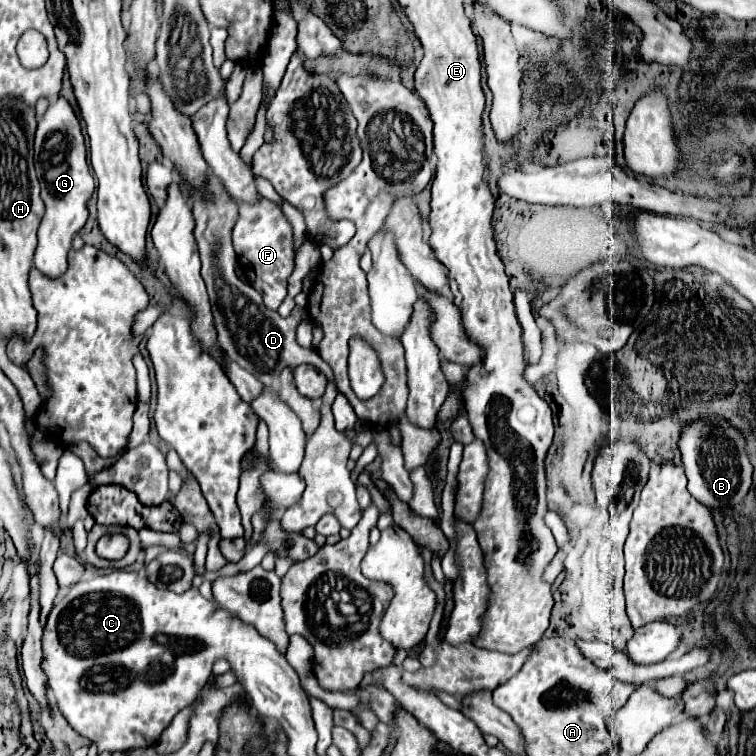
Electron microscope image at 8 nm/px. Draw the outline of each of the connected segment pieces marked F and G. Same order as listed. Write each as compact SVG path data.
M261 197L255 205L241 201L239 219L233 227L233 247L249 283L261 293L265 307L277 311L287 297L287 279L293 273L293 231L279 205Z
M59 97L55 103L51 103L39 119L39 127L35 133L35 169L39 171L45 215L37 233L39 243L35 249L33 265L43 275L55 279L67 269L71 239L85 225L89 215L87 201L95 191L95 179L87 165L87 149L81 125L65 97Z

